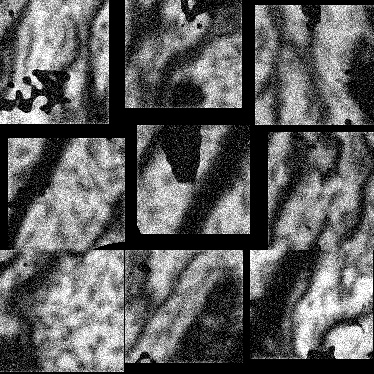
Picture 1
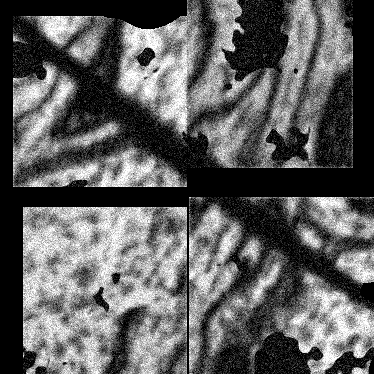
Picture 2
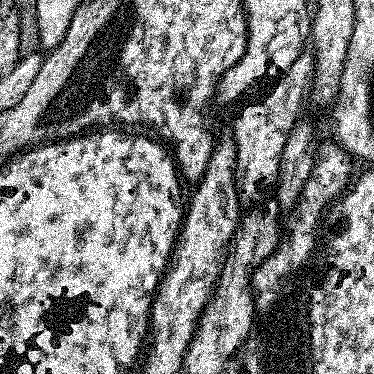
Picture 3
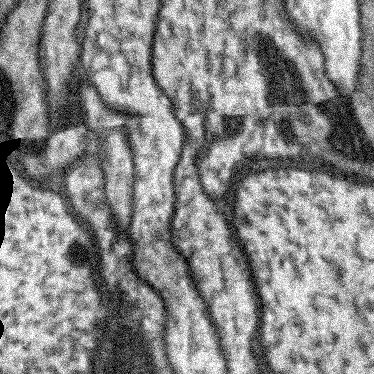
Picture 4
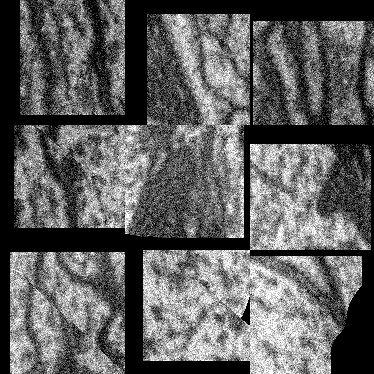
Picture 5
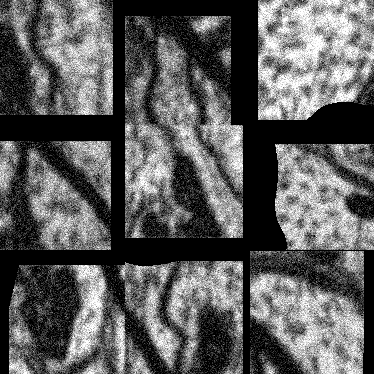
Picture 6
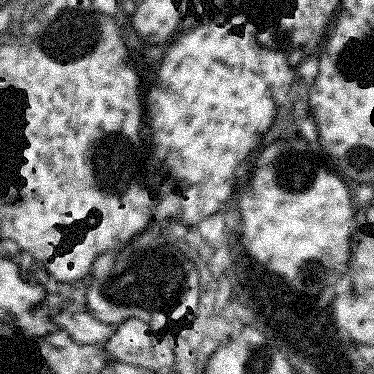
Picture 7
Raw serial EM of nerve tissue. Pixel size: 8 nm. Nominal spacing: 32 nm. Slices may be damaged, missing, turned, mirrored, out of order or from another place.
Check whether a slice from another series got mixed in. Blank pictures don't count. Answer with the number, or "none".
7

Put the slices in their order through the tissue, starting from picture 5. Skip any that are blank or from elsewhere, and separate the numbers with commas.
5, 2, 3, 4, 6, 1

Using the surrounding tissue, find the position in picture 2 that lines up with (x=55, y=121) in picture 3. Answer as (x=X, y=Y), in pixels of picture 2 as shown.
(x=78, y=128)

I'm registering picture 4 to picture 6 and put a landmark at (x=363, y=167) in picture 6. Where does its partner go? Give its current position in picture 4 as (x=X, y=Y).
(x=93, y=208)

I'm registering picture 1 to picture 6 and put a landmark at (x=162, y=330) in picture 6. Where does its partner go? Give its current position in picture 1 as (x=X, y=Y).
(x=309, y=300)

